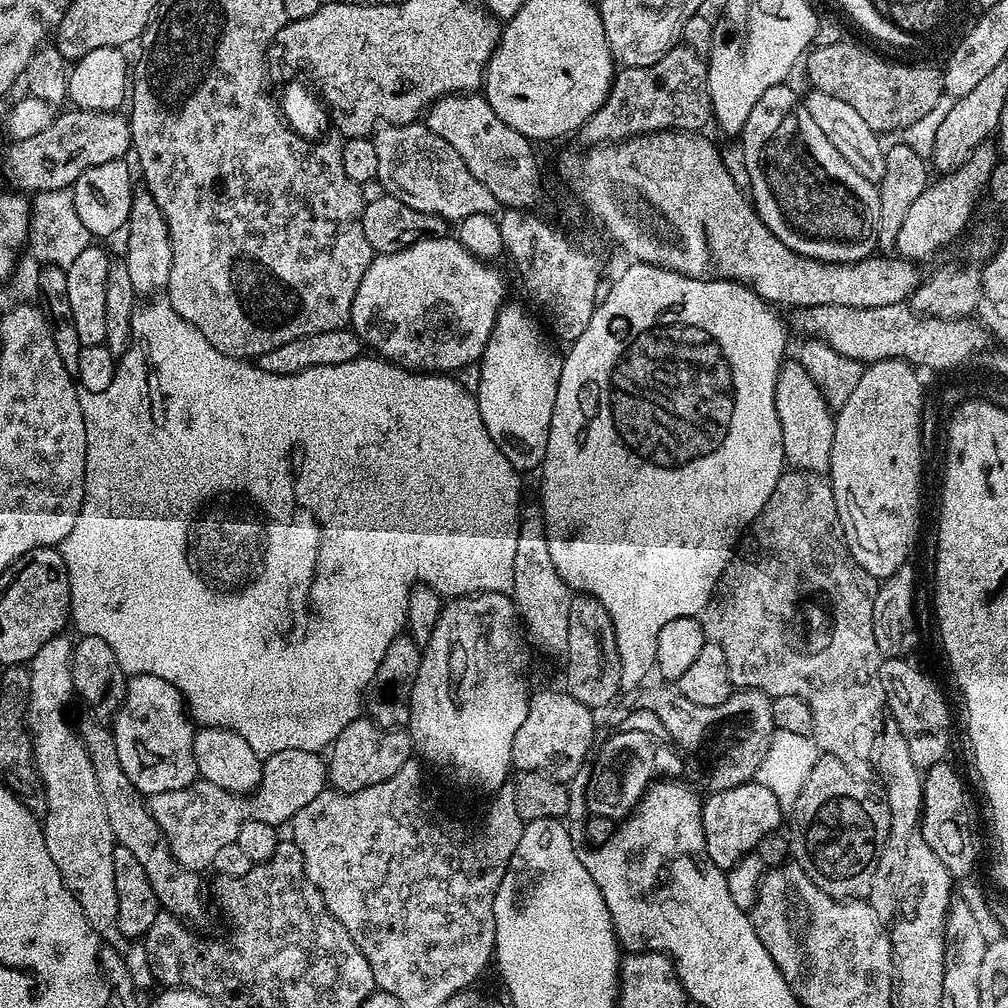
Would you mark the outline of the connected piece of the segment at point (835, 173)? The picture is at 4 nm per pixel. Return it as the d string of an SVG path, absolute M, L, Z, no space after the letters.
M787 83L775 84L750 110L742 133L746 171L750 174L750 200L757 215L769 228L778 230L780 241L793 252L811 260L829 264L855 264L877 251L876 228L879 226L879 190L854 170L834 146L817 123L810 118L801 93L788 88Z

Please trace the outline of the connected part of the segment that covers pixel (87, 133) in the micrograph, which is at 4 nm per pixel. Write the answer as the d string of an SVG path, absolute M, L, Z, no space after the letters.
M116 110L71 111L61 116L59 113L42 134L9 143L8 153L4 156L4 176L13 189L24 194L71 189L86 170L106 162L123 161L127 152L129 155L132 126L127 115L119 116Z

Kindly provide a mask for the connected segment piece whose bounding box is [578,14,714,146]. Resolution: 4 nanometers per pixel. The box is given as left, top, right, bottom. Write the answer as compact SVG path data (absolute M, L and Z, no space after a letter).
M697 14L686 22L680 35L680 41L669 50L665 56L658 58L654 66L641 68L621 67L615 73L612 89L608 91L606 102L593 116L580 127L579 139L585 140L585 145L595 146L609 142L629 140L632 136L646 136L649 132L690 132L693 134L704 130L713 119L712 103L708 93L708 59L712 53L713 21L703 20L703 15Z

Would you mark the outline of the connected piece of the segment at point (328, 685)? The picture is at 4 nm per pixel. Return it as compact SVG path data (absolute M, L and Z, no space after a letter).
M156 298L144 302L132 313L131 344L119 357L118 367L114 374L114 382L101 392L80 392L82 418L86 422L86 470L84 471L84 501L78 514L78 522L74 522L74 530L66 534L66 538L58 546L60 556L66 562L68 581L70 582L70 613L71 627L77 628L80 636L97 636L114 650L114 658L118 658L118 666L129 677L138 674L152 674L158 678L166 678L184 695L184 703L191 719L197 725L209 728L225 728L238 738L246 738L250 750L261 758L278 754L278 750L306 750L307 752L323 753L350 726L350 722L361 719L362 709L366 704L366 693L373 687L376 671L390 646L390 642L405 631L407 618L407 596L416 584L428 584L444 598L474 596L477 592L511 593L514 586L514 553L518 550L520 537L520 480L521 473L494 446L494 438L486 434L486 422L482 422L482 414L478 414L478 402L471 391L468 392L452 380L448 374L423 374L401 368L372 354L362 354L357 360L342 362L339 366L314 366L310 370L302 370L298 374L266 374L259 366L243 360L235 360L232 356L222 354L198 334L186 318L182 318L173 310L167 299Z

